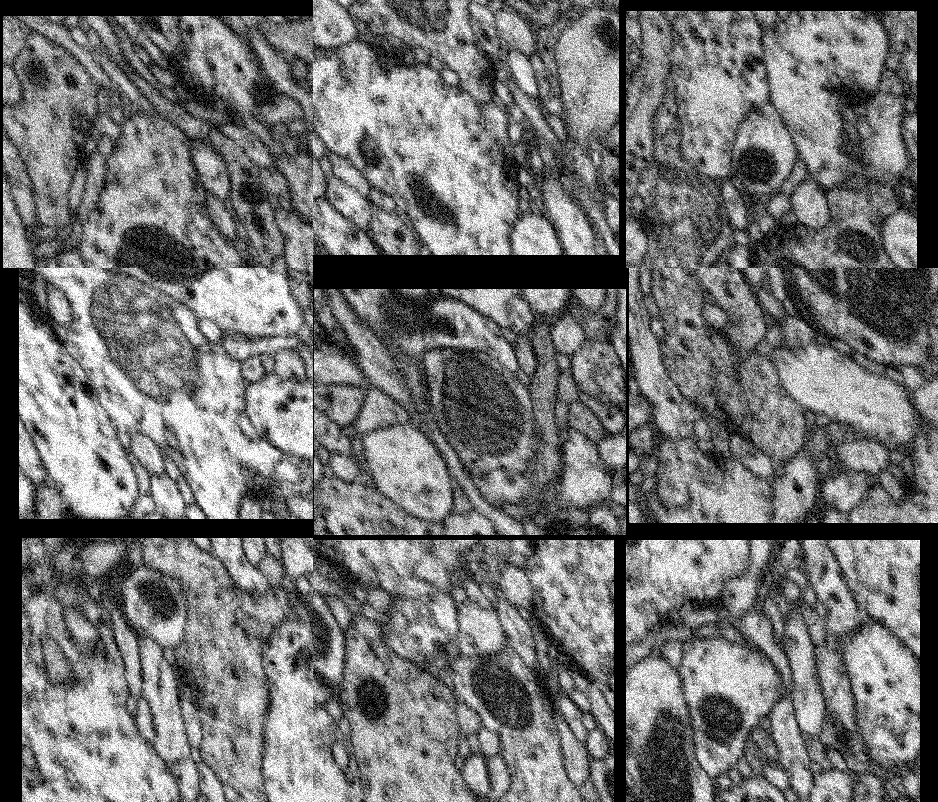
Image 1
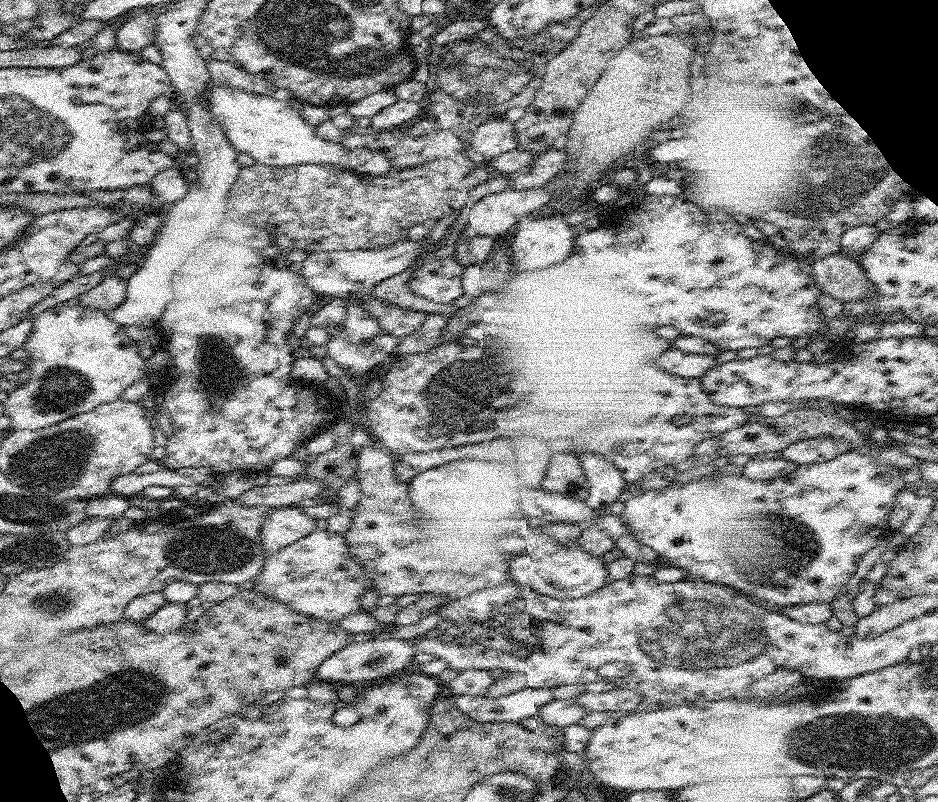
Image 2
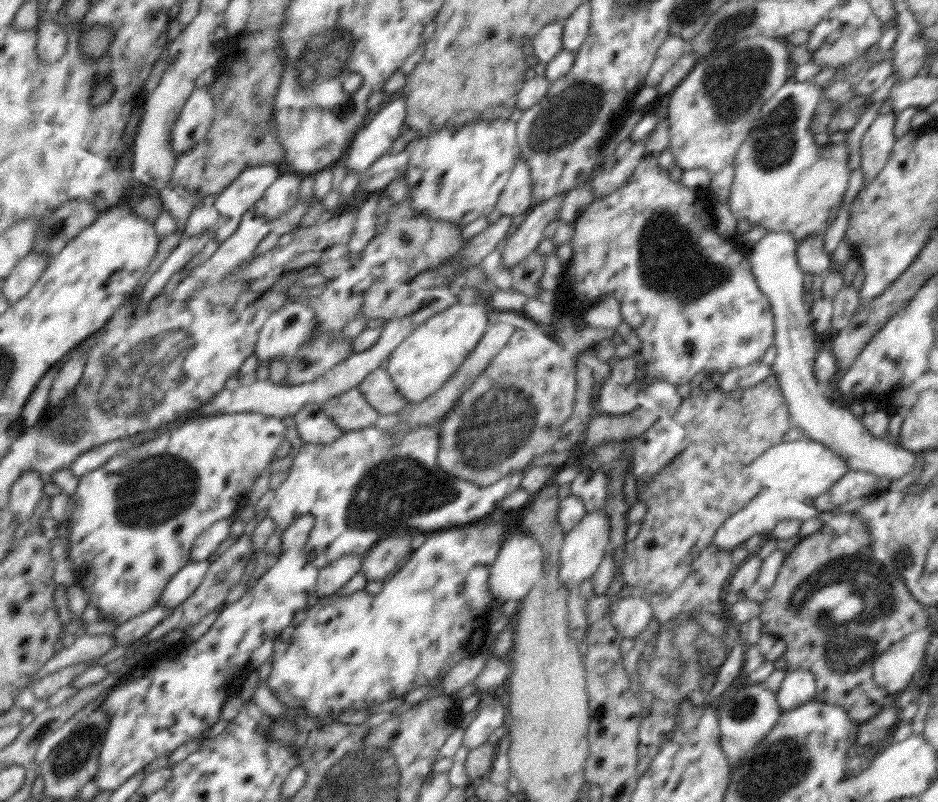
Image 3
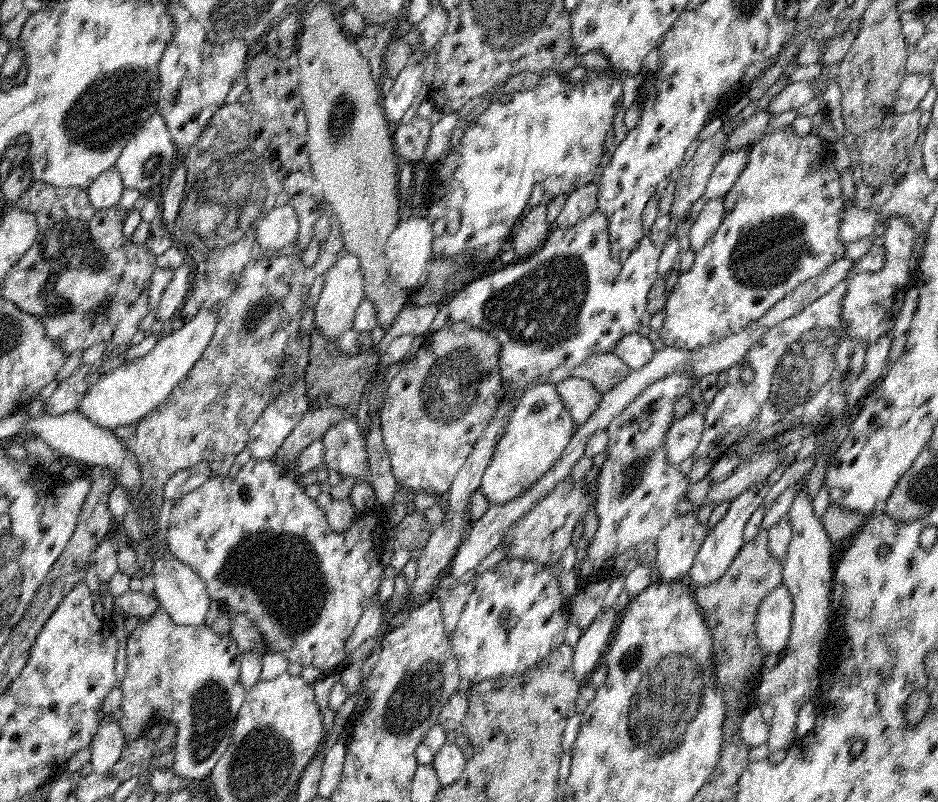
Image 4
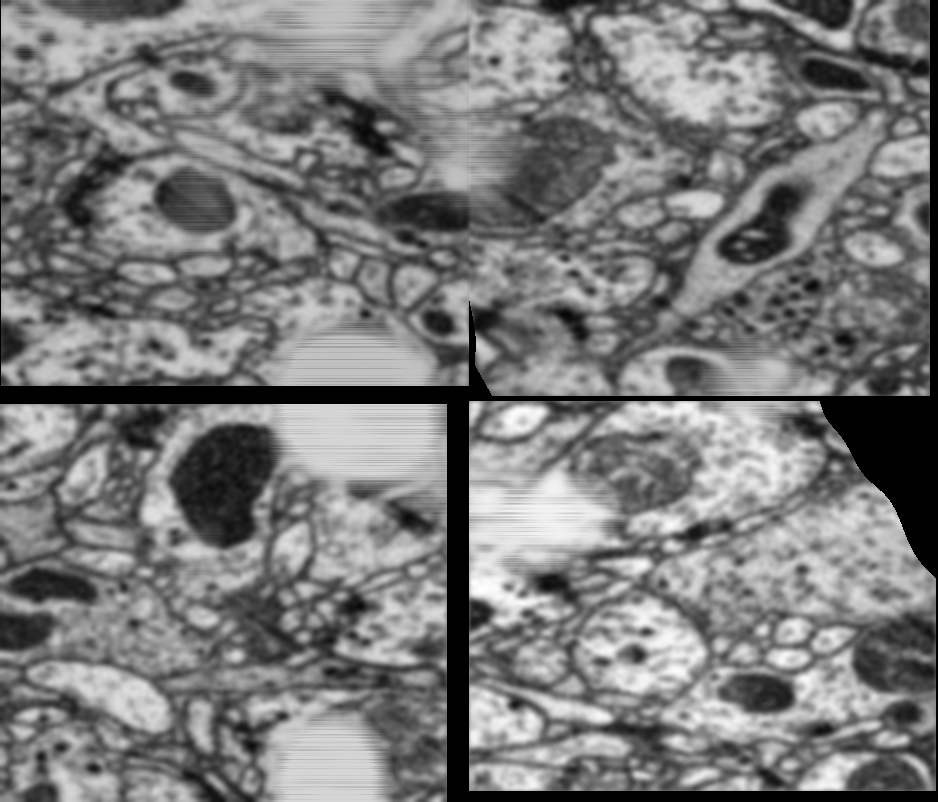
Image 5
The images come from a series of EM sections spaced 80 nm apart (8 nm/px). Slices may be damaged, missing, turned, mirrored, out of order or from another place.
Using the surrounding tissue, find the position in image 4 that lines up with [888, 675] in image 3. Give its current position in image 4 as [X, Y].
[18, 223]

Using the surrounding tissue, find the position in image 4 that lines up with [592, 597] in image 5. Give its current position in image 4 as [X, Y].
[576, 605]

